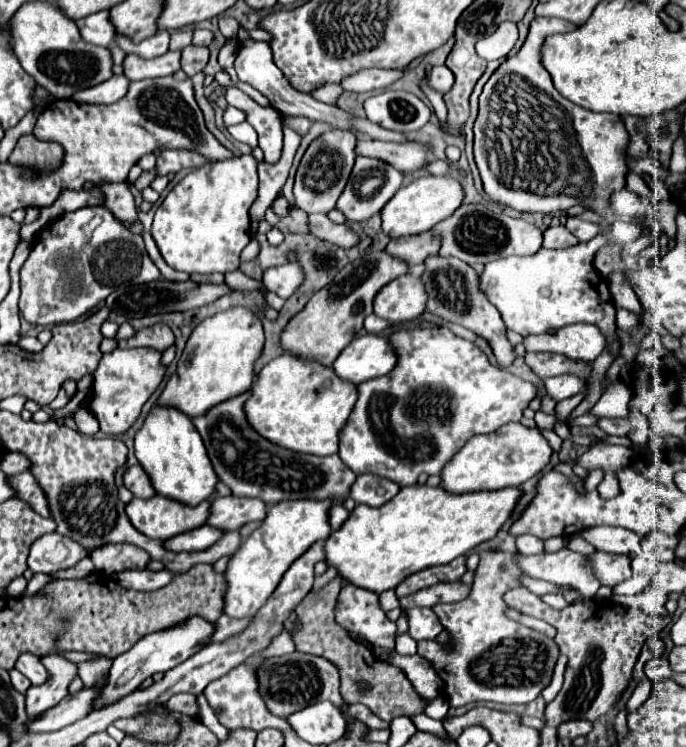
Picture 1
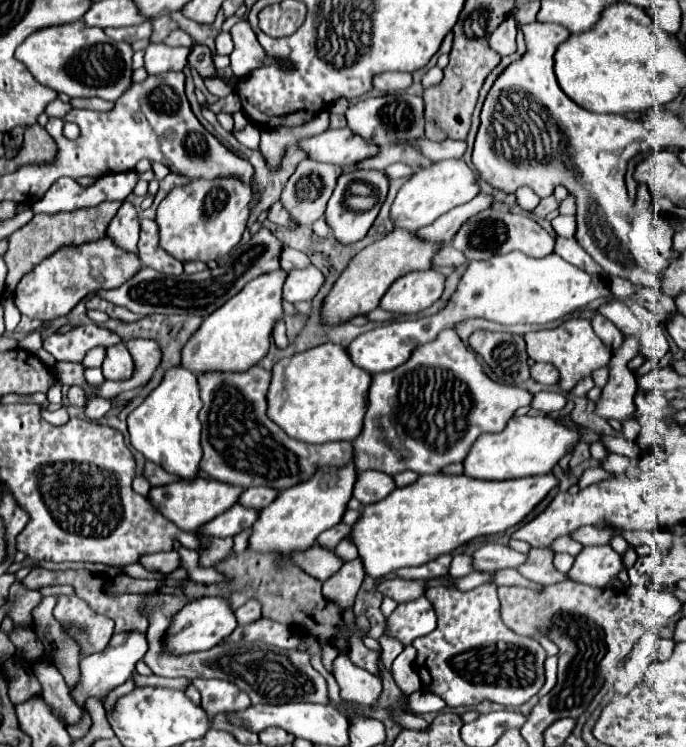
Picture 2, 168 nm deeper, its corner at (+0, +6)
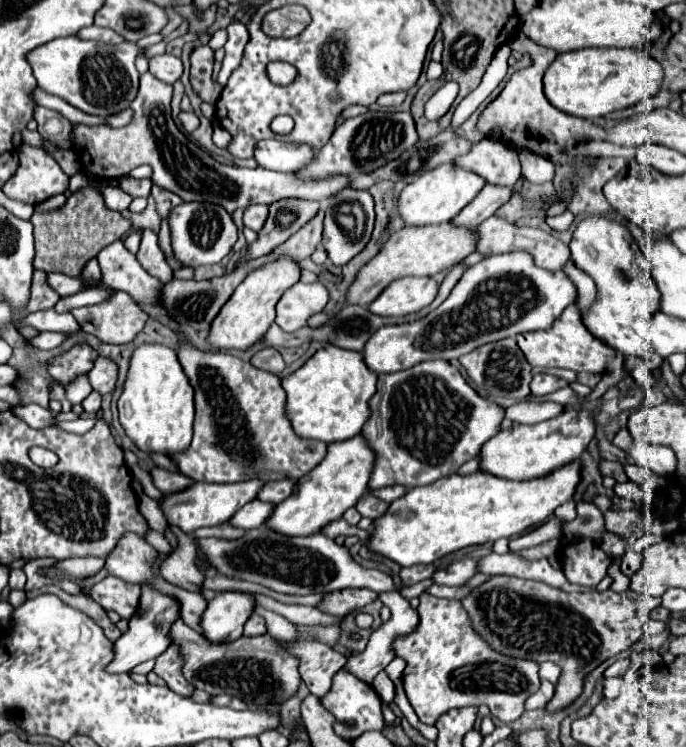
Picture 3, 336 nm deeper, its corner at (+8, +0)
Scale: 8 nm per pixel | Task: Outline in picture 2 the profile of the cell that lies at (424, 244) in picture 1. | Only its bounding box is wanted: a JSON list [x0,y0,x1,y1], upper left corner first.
[418,193,494,243]

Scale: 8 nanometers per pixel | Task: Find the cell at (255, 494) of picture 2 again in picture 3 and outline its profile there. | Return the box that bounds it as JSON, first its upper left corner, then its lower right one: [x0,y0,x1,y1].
[258,481,296,505]

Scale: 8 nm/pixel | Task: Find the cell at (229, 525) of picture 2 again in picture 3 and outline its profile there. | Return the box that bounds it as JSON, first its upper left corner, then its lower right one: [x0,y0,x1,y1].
[228,499,274,531]

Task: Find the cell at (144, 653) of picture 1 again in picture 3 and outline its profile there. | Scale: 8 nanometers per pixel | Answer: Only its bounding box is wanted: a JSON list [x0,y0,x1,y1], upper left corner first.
[200,591,254,643]

